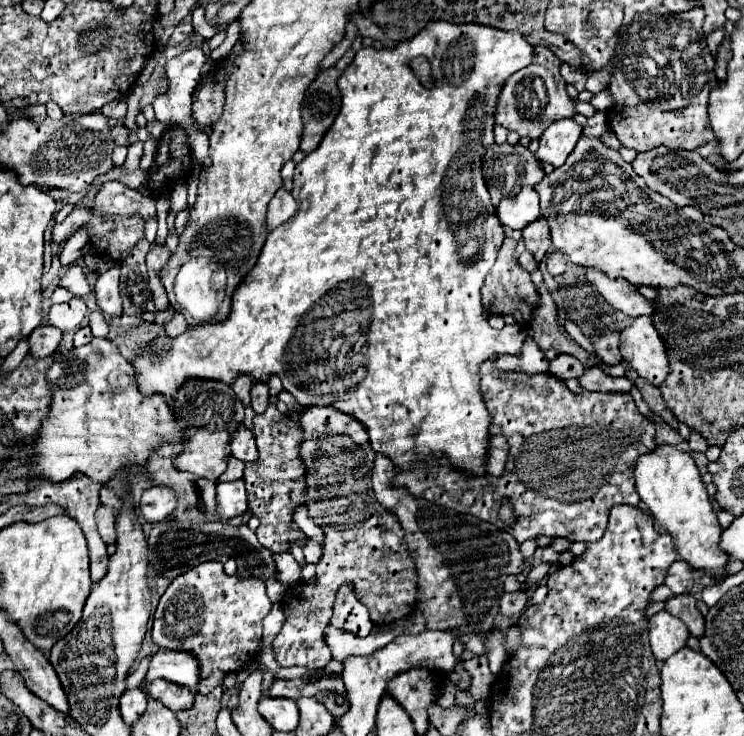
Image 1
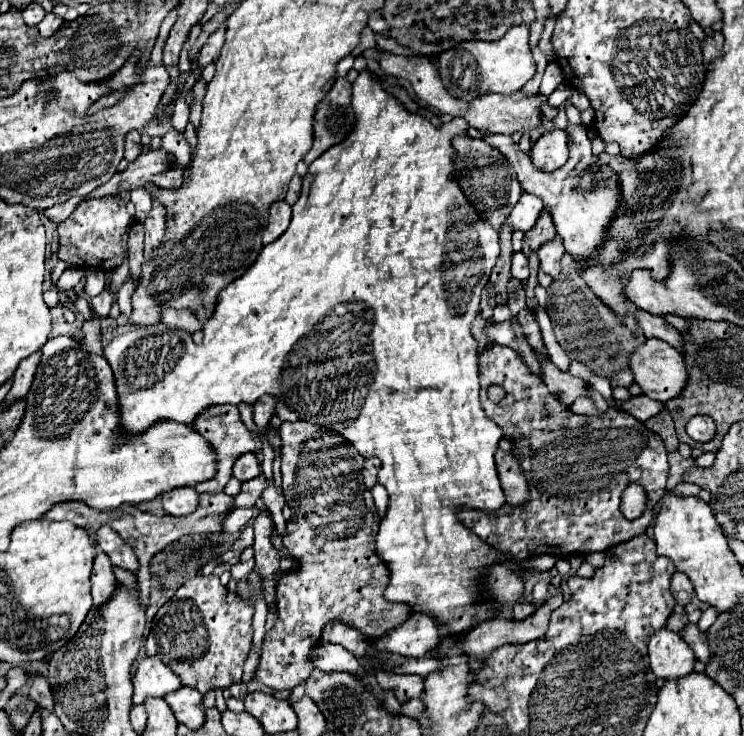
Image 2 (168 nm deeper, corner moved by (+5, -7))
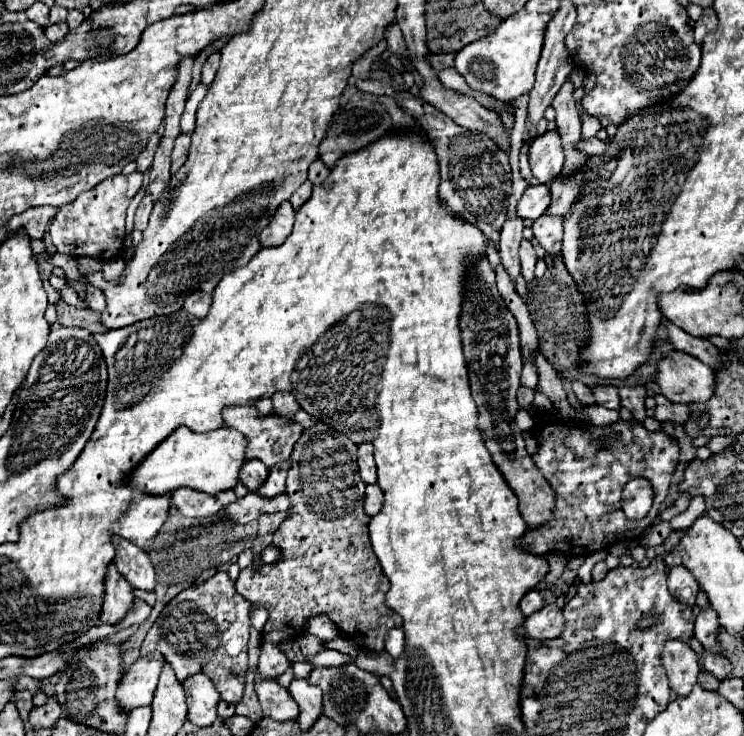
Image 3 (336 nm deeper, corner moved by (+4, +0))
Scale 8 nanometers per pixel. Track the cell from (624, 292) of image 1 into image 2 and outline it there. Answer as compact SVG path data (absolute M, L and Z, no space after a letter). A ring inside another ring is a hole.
M640 310L638 312L638 324L642 326L646 338L664 340L682 352L682 334L674 326L670 326L662 316L652 316L652 314Z

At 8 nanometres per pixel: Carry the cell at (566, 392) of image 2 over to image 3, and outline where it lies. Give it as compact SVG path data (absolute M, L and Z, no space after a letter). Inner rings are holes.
M597 385L597 387L591 387L591 393L595 397L595 401L607 409L619 409L621 403L619 403L619 393L617 393L617 387L613 385Z

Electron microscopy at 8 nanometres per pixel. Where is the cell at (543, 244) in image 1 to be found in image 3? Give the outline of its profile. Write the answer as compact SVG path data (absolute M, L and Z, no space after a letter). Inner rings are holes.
M555 179L551 183L551 205L545 215L557 215L565 217L573 205L573 199L579 193L579 183L577 181L563 181Z

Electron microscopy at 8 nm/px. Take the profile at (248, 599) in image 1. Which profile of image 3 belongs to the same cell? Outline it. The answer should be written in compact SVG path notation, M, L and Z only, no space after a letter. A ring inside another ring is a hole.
M219 571L201 585L189 585L165 605L141 645L141 655L157 649L173 667L179 681L195 673L205 673L223 701L239 703L245 687L243 671L247 669L249 607L251 603L235 591L229 575Z

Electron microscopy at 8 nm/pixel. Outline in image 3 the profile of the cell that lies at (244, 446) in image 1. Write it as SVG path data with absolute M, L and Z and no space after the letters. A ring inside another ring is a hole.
M247 459L241 465L239 479L249 491L255 491L265 481L265 477L267 477L267 467L259 459Z

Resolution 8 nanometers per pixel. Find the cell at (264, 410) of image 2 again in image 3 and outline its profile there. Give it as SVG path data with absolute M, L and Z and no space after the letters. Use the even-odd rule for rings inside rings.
M275 393L275 395L271 397L271 401L273 401L273 411L275 411L279 417L293 417L295 411L299 409L295 397L289 395L289 393Z

